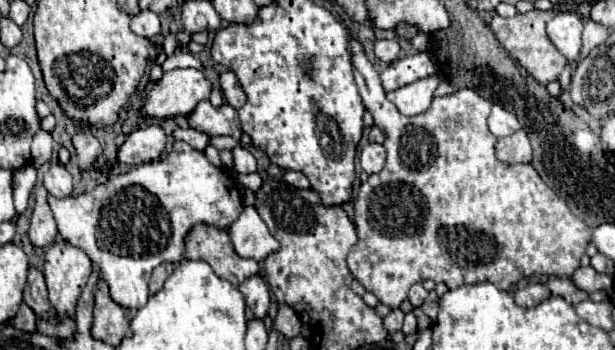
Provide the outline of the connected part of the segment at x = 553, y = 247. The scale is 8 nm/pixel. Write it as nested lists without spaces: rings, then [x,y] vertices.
[[[350,37],[350,53],[360,97],[372,113],[374,125],[382,129],[388,153],[384,169],[370,175],[354,199],[358,243],[348,253],[348,267],[366,291],[374,293],[390,309],[398,309],[410,285],[426,279],[446,283],[448,289],[456,289],[462,283],[488,281],[508,291],[522,279],[536,275],[570,277],[580,267],[580,257],[590,243],[592,229],[568,209],[566,201],[542,181],[530,163],[508,165],[496,157],[498,137],[490,133],[486,123],[492,107],[488,99],[480,97],[474,89],[458,89],[454,95],[434,97],[428,111],[406,117],[386,99],[378,71],[374,71],[354,37]]]

